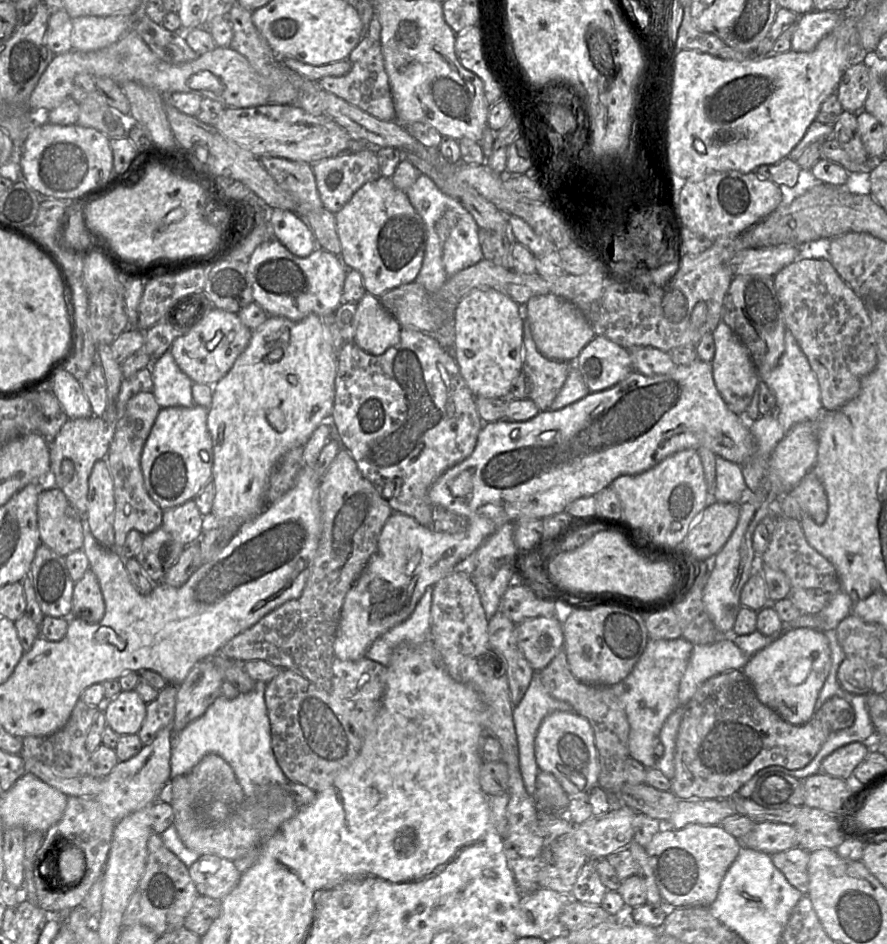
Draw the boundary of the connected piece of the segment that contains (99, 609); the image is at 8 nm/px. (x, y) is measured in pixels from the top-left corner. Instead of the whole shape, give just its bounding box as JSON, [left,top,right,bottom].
[72,569,105,623]

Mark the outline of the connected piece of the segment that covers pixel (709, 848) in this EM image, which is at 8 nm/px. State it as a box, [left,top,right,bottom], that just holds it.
[646,824,741,908]

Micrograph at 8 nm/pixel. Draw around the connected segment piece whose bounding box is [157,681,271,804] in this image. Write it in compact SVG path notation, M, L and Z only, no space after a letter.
M256 681L255 687L248 693L240 693L235 699L219 696L199 718L190 722L172 739L170 758L170 777L165 783L158 800L171 803L172 781L180 775L186 775L207 754L221 756L234 770L239 782L250 783L254 780L269 778L253 778L262 771L267 771L264 763L267 749L270 748L270 721L265 703L266 682Z

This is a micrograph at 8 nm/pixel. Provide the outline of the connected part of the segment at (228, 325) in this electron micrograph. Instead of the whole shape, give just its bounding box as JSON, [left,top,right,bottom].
[170,307,252,386]

